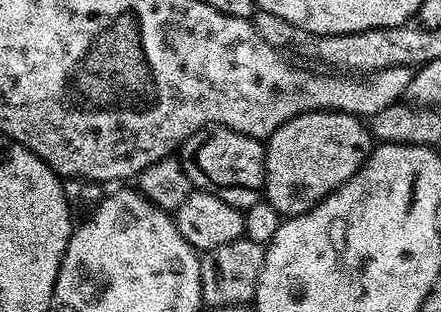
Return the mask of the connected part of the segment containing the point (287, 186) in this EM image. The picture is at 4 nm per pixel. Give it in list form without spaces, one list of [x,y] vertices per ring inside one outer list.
[[[305,112],[280,126],[265,141],[265,199],[284,218],[298,216],[318,204],[344,182],[363,171],[372,151],[372,133],[357,116],[346,112]]]

